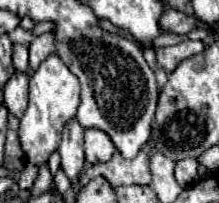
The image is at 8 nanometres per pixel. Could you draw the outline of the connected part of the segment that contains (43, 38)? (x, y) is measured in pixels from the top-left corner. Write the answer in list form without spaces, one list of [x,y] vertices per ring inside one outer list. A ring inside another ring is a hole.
[[[50,31],[50,33],[38,35],[38,37],[32,41],[32,45],[30,45],[30,69],[36,71],[38,65],[40,65],[50,53],[54,53],[54,51],[56,51],[56,47],[54,47],[54,33]]]

